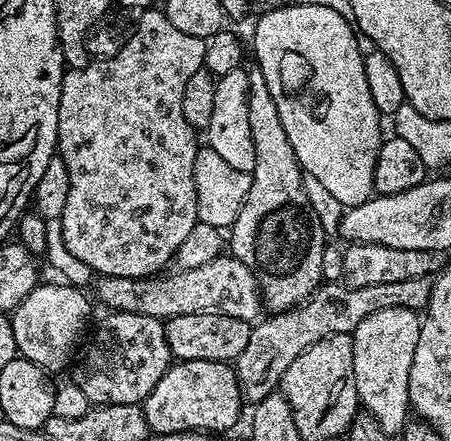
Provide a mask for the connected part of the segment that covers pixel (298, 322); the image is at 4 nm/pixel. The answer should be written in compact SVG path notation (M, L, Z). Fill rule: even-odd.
M430 277L410 278L409 280L393 280L389 284L365 284L365 288L351 288L342 281L324 281L311 293L304 302L293 307L291 310L280 310L272 313L271 318L264 317L256 321L251 327L249 344L245 344L245 352L236 358L233 365L235 374L239 378L239 387L243 393L244 403L254 404L265 400L265 396L276 393L277 387L282 383L285 376L285 368L309 348L309 344L317 344L317 340L325 340L325 336L337 336L338 334L351 334L365 320L365 316L373 316L373 312L381 312L385 308L409 308L416 312L427 309L427 302L431 299L433 282Z

